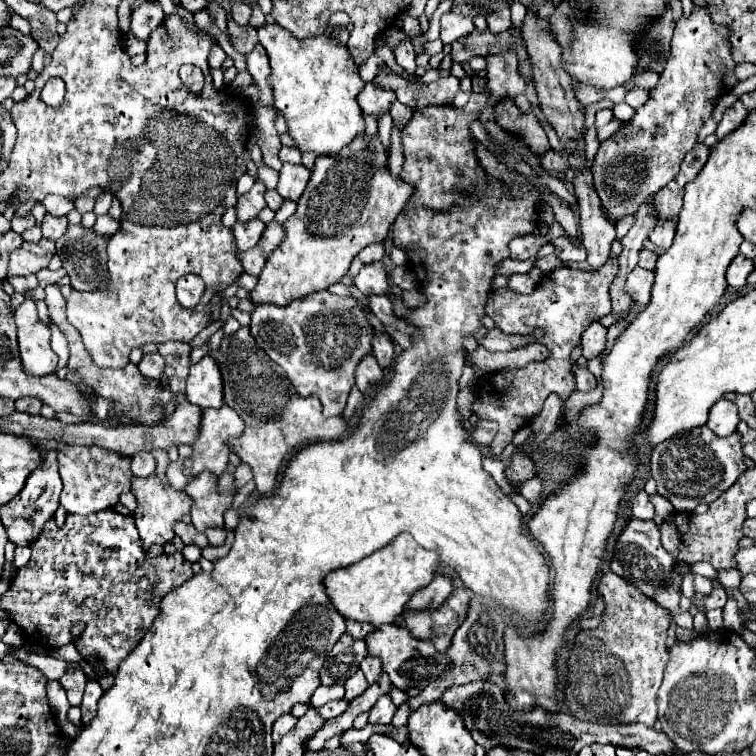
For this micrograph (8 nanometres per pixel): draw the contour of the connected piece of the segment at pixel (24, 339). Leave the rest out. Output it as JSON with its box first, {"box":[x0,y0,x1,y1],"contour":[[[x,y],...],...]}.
{"box":[15,300,57,376],"contour":[[[25,300],[15,310],[15,324],[19,330],[19,350],[27,374],[43,376],[57,370],[57,354],[51,350],[49,326],[41,324],[33,300]]]}

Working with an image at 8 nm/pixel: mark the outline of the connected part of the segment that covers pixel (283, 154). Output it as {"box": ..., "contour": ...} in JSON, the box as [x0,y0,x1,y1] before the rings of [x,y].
{"box":[279,146,301,164],"contour":[[[283,146],[281,152],[279,152],[279,158],[281,162],[291,162],[291,164],[301,164],[301,152],[297,148],[289,148],[289,146]]]}

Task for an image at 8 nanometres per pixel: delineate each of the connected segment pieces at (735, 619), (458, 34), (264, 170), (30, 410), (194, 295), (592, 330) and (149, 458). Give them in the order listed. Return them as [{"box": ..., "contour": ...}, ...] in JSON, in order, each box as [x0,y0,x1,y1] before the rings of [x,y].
[{"box":[723,598,743,630],"contour":[[[729,598],[725,608],[723,608],[723,622],[725,622],[725,628],[731,628],[731,630],[743,630],[741,622],[739,622],[739,610],[737,610],[737,600],[735,598]]]},{"box":[441,14,475,44],"contour":[[[443,14],[441,16],[441,40],[443,44],[453,44],[459,38],[465,38],[475,30],[473,18],[467,16],[457,16],[457,14]]]},{"box":[257,164,279,188],"contour":[[[265,164],[257,166],[257,176],[259,176],[259,180],[261,180],[267,188],[275,188],[275,186],[277,186],[277,178],[279,178],[279,174],[273,172],[271,168],[267,168]]]},{"box":[15,398,43,414],"contour":[[[19,398],[19,400],[15,400],[15,408],[19,412],[27,412],[27,414],[39,414],[41,406],[43,406],[43,402],[39,402],[39,398]]]},{"box":[177,276,205,308],"contour":[[[183,276],[177,280],[177,302],[183,308],[195,308],[203,296],[205,284],[200,276]]]},{"box":[581,322,607,360],"contour":[[[593,322],[581,336],[581,350],[583,350],[583,356],[589,360],[589,358],[595,358],[599,356],[603,350],[605,350],[605,342],[607,342],[607,328],[599,322]]]},{"box":[131,452,155,478],"contour":[[[143,452],[135,454],[131,458],[131,470],[133,470],[135,476],[143,476],[143,478],[153,474],[155,472],[155,458],[153,458],[153,454],[143,454]]]}]

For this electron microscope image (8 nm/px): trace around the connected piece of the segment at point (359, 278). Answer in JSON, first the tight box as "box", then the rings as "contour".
{"box":[353,262,391,296],"contour":[[[383,262],[365,264],[365,266],[361,268],[361,272],[355,276],[353,284],[357,286],[357,290],[359,290],[363,296],[373,296],[373,294],[391,296],[391,292],[389,292],[389,282],[387,282],[387,270],[385,270]]]}

